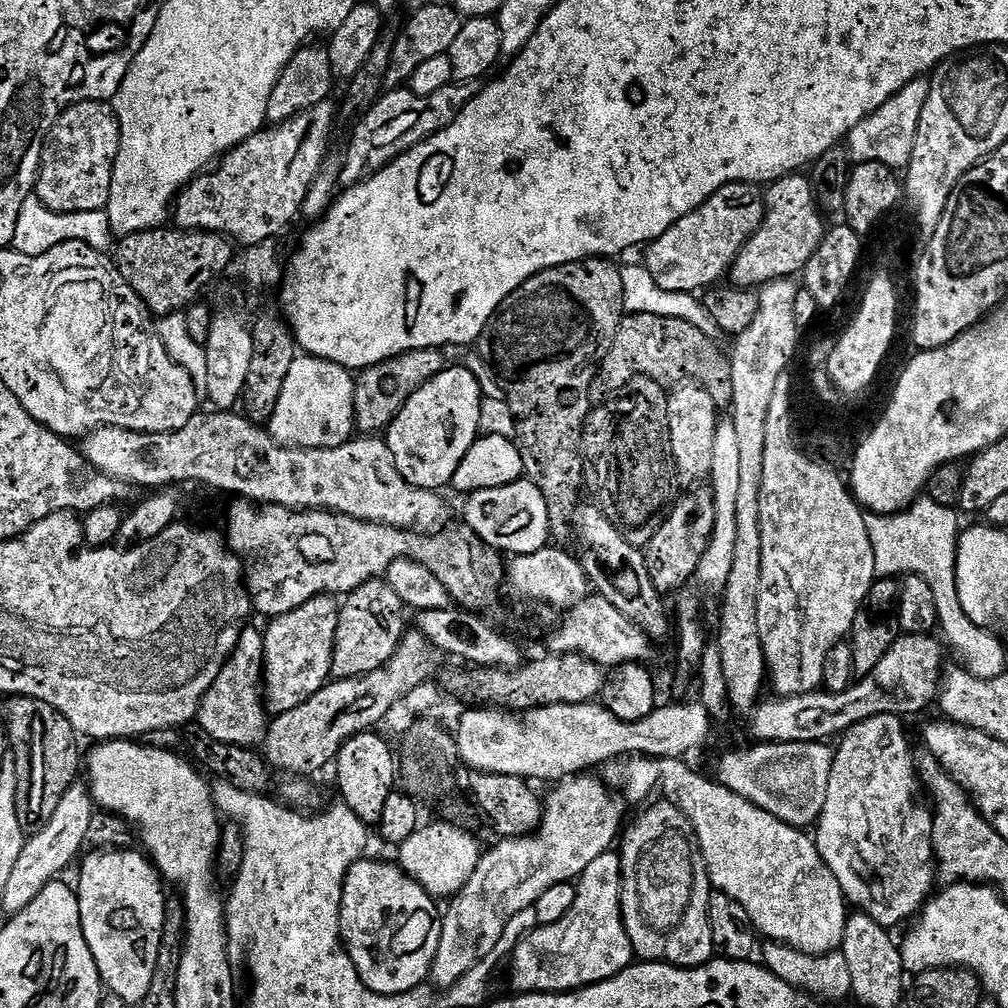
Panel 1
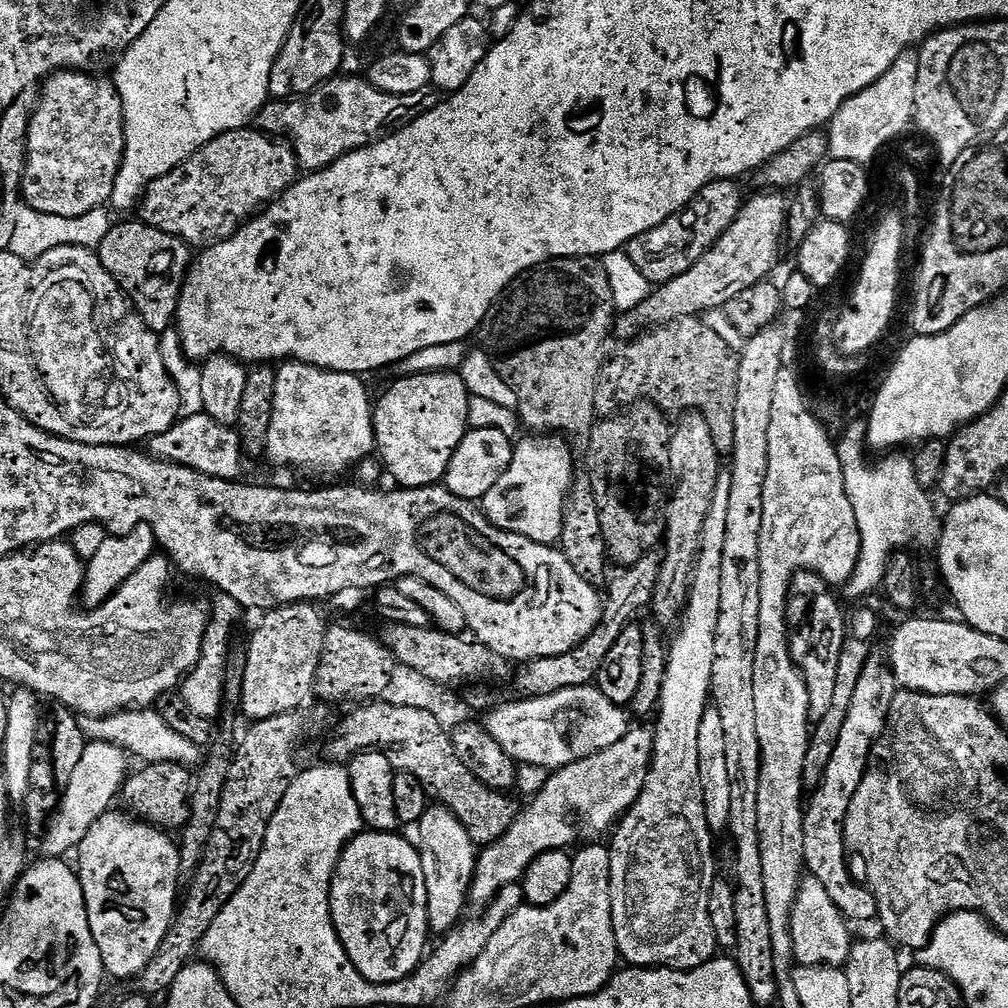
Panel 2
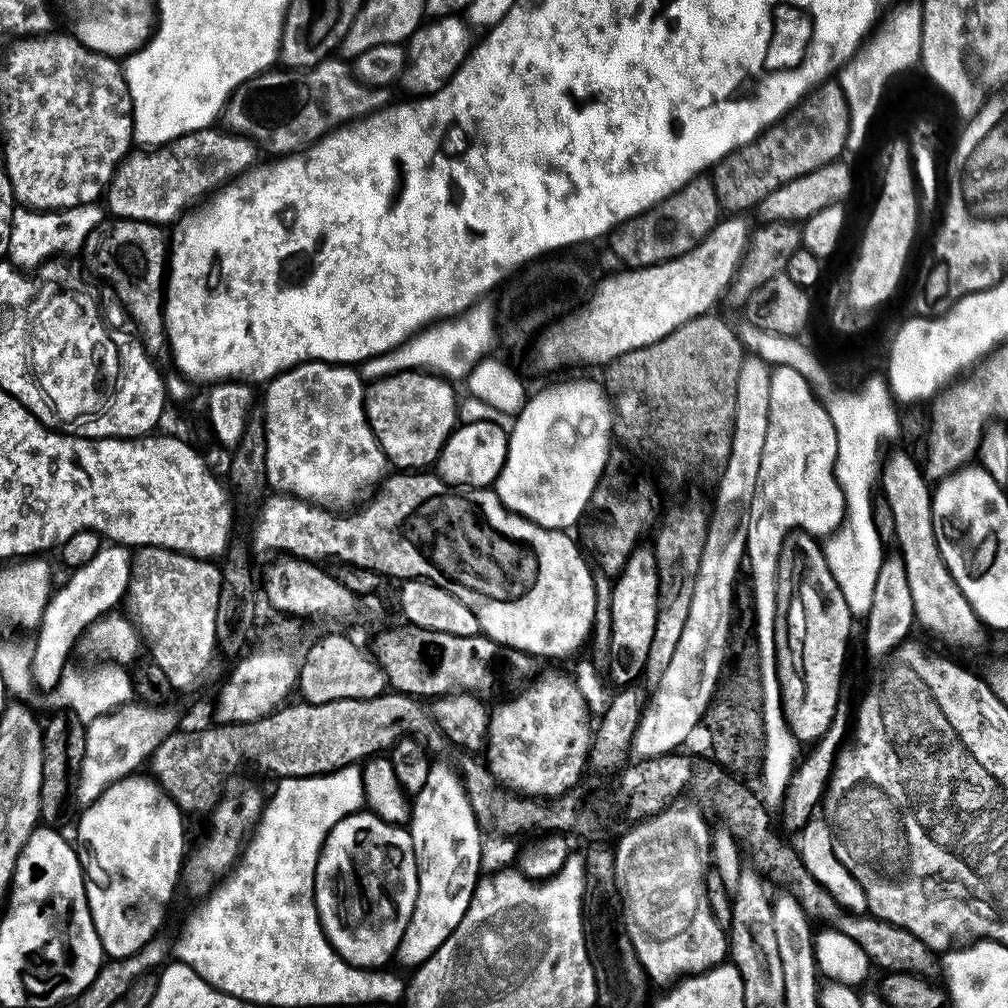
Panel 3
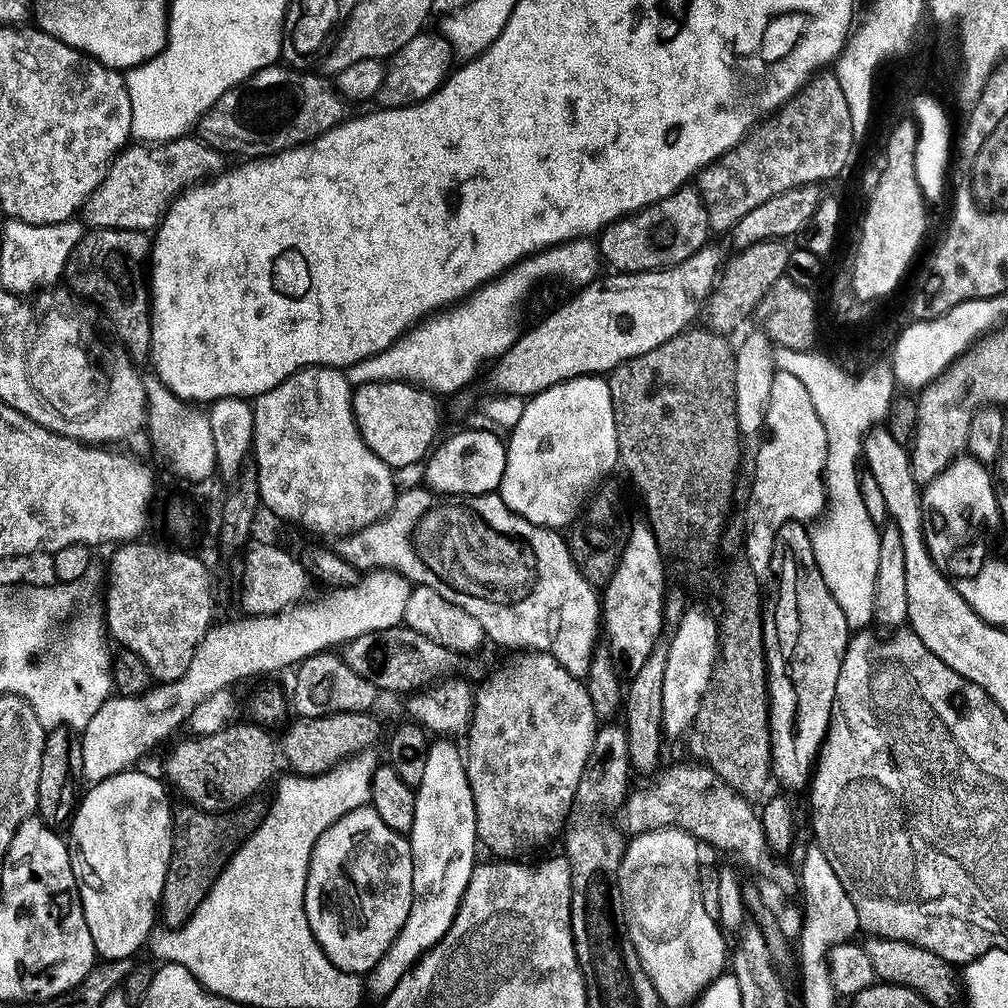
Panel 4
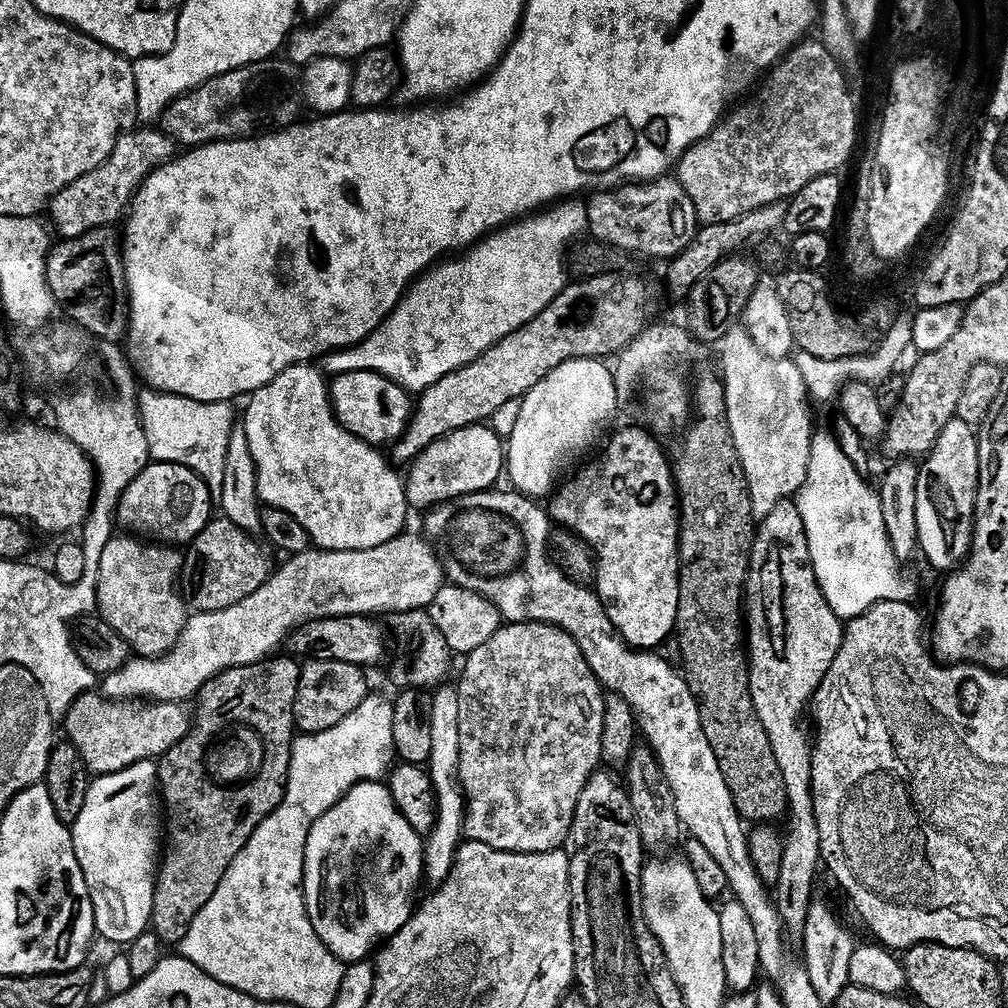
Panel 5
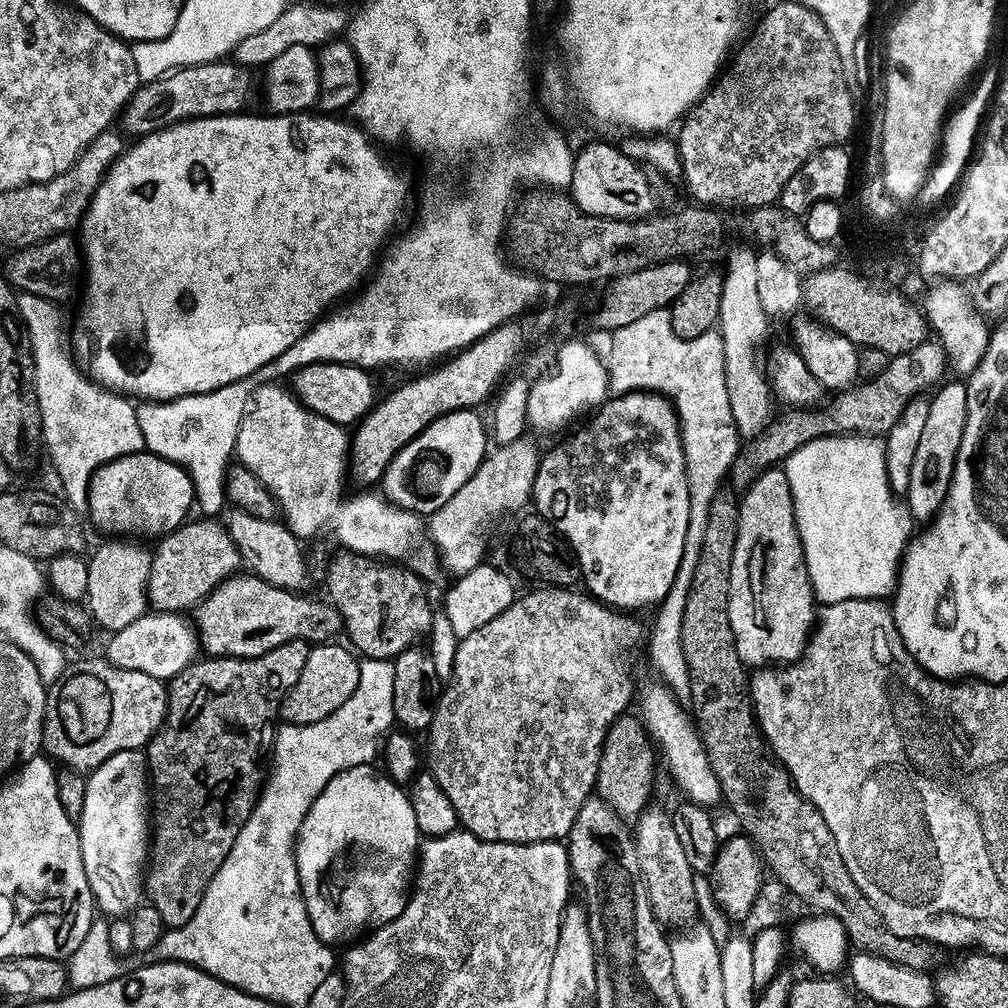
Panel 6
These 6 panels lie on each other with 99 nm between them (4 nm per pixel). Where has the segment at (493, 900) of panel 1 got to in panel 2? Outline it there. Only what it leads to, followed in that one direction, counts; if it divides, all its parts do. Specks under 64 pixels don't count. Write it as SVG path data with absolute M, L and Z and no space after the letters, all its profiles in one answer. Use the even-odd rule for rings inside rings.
M633 727L614 746L594 754L590 758L582 758L565 768L557 768L552 776L540 788L540 793L528 804L528 809L521 811L516 820L506 830L506 834L498 842L487 845L479 853L476 861L476 871L473 874L470 900L473 904L487 906L495 900L501 888L516 886L524 879L530 865L544 852L558 852L571 849L571 844L579 836L588 836L591 832L604 832L611 829L627 813L644 791L644 783L648 777L648 770L652 767L652 746L654 732L651 727Z

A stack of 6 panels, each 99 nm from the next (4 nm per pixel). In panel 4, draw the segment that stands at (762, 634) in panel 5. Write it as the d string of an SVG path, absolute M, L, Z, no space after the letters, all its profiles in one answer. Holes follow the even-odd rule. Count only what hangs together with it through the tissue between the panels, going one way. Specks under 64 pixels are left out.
M793 522L782 526L782 530L776 536L776 545L772 555L772 566L770 577L772 581L766 584L766 603L764 606L764 656L768 659L768 698L770 701L770 723L772 725L772 766L775 779L781 789L789 788L792 792L800 792L809 787L814 779L814 769L822 756L822 749L827 741L829 731L834 723L836 710L836 691L838 690L838 678L842 674L842 662L848 653L850 643L850 629L846 622L846 614L842 606L830 594L830 586L826 586L826 578L822 578L822 570L816 561L816 555L812 549L812 536L807 532L805 525L800 522Z

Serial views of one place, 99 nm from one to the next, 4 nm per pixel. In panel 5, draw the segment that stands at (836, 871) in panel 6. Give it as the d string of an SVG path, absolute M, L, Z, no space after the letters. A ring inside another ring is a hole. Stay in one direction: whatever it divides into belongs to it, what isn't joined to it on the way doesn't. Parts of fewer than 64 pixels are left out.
M719 375L700 380L700 424L687 425L684 445L674 456L676 494L680 510L680 589L675 639L680 639L684 655L682 673L700 707L702 726L706 732L726 785L733 794L737 810L745 821L776 822L788 812L788 795L778 758L770 746L770 738L754 710L750 694L750 661L746 647L746 589L752 543L756 540L758 517L750 502L746 474L734 446L728 425L724 397L724 381Z

